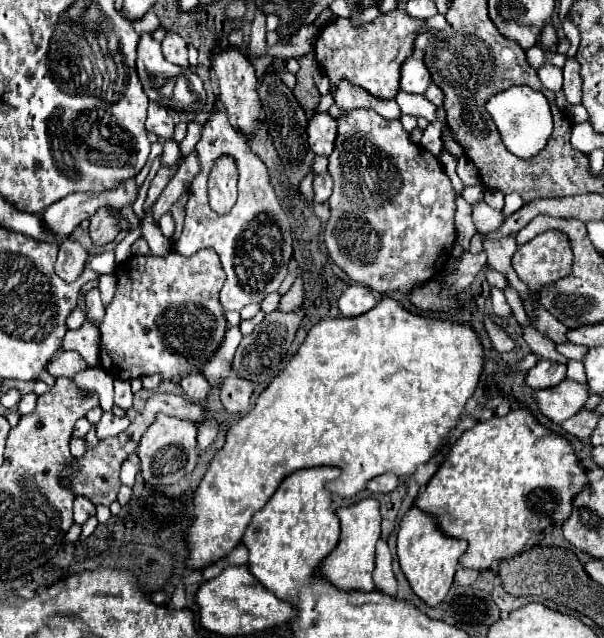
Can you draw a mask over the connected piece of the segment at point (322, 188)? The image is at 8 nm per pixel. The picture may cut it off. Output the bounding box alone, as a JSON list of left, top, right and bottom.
[314,173,332,203]

